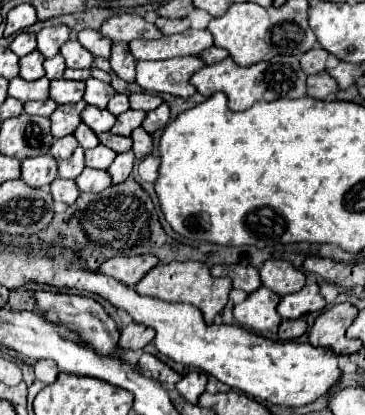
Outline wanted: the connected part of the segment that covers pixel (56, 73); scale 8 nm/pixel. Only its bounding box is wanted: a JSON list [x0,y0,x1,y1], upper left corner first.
[44,55,66,79]

